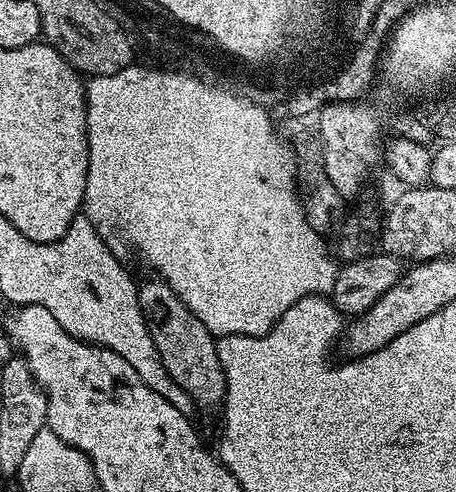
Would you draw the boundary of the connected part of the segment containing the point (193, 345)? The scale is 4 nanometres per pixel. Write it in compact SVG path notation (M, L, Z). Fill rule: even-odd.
M150 276L138 287L138 303L140 312L146 321L148 332L152 336L152 344L156 344L156 352L172 380L192 401L195 407L210 410L221 407L226 400L226 377L220 364L216 335L180 300L176 292L161 278Z

